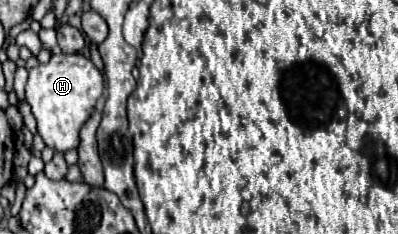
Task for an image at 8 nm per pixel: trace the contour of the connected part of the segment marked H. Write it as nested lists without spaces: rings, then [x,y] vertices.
[[[52,54],[46,64],[30,68],[26,84],[26,102],[38,122],[38,134],[44,144],[56,152],[68,152],[78,146],[78,132],[94,112],[96,100],[104,90],[102,72],[82,54]]]

